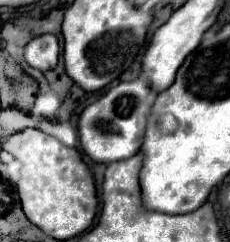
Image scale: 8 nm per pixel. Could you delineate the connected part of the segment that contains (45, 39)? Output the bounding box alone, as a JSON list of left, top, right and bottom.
[24,34,60,72]

